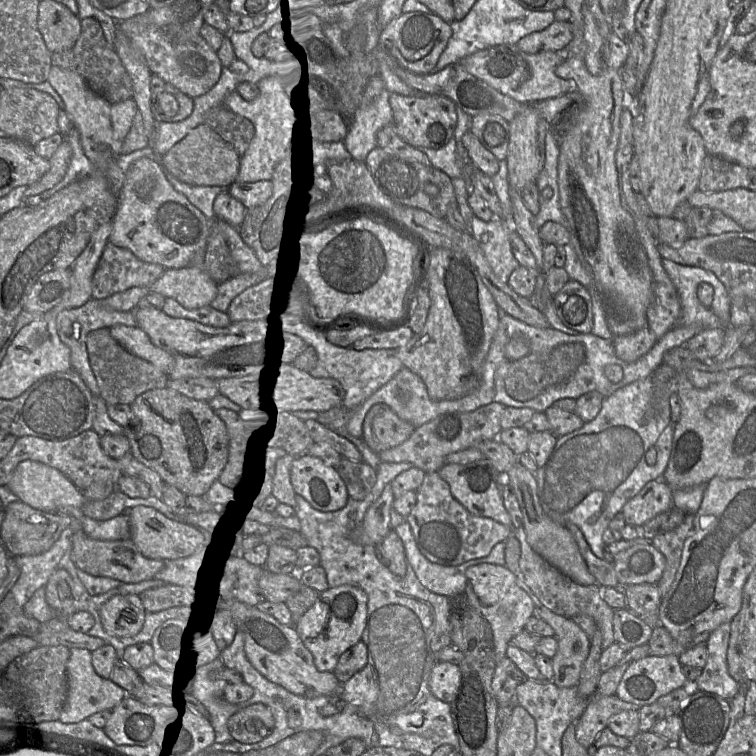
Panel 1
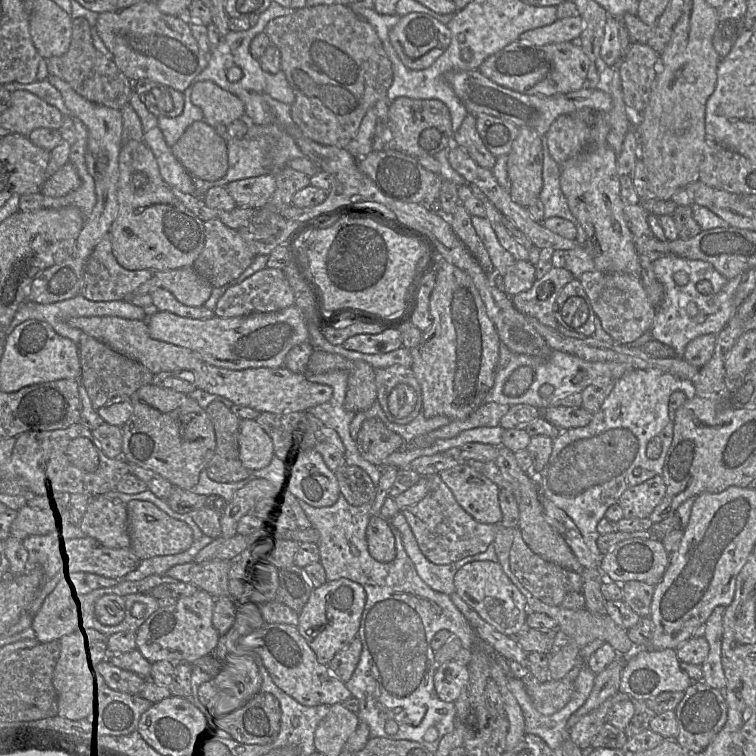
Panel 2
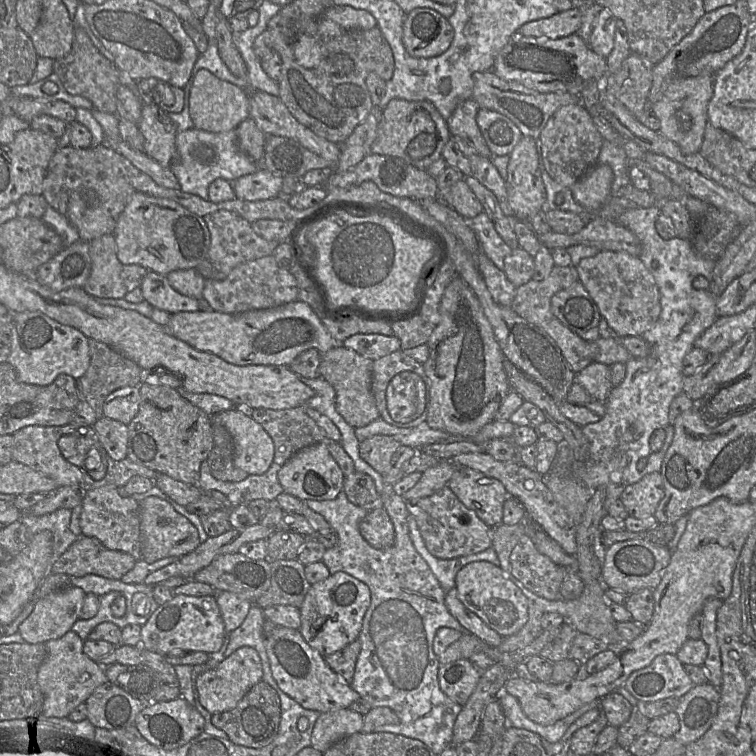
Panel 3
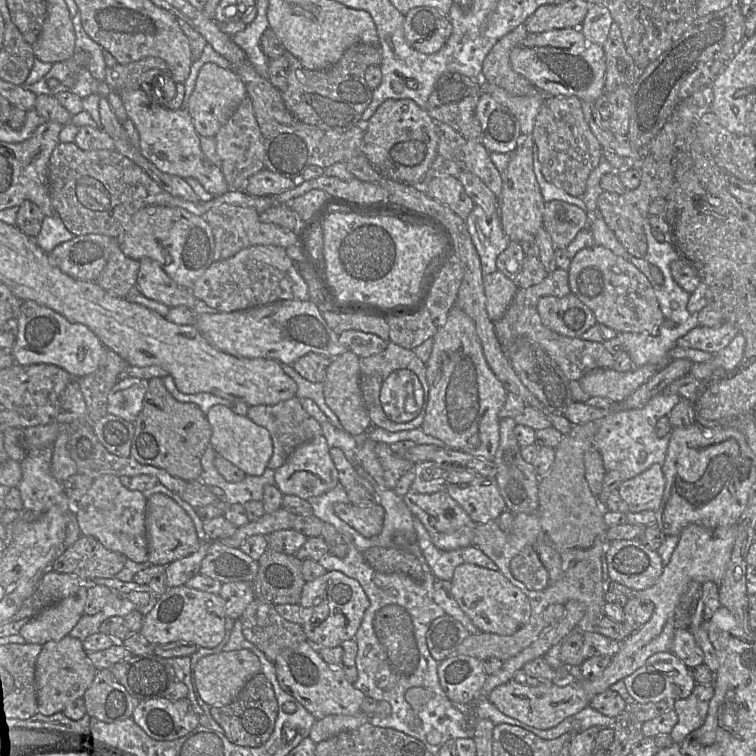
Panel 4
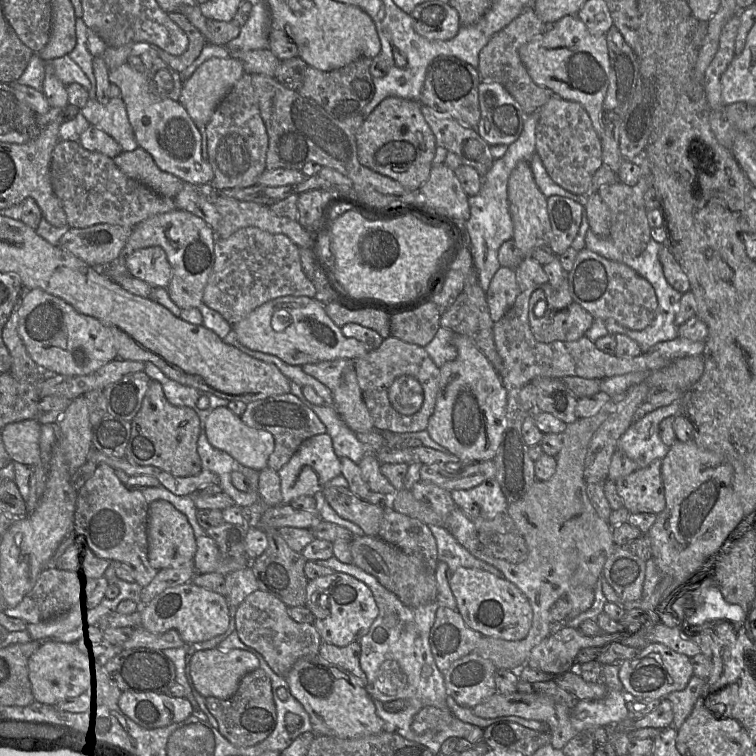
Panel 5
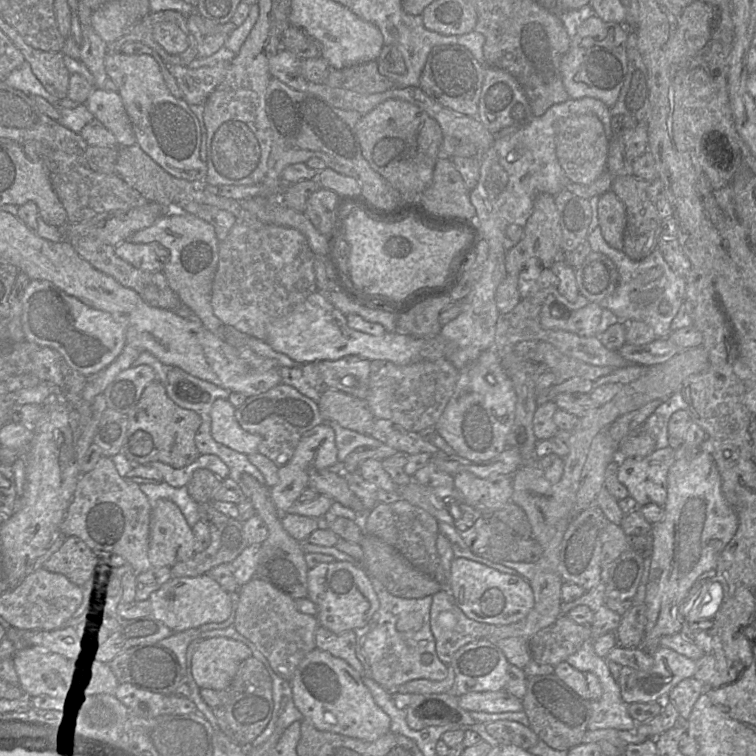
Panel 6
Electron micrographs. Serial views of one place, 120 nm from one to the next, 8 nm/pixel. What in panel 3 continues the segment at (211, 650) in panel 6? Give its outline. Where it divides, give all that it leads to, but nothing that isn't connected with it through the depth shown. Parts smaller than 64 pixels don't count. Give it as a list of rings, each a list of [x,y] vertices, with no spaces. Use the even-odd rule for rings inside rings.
[[[242,646],[226,657],[215,668],[201,674],[196,679],[200,704],[211,714],[233,709],[248,690],[262,680],[261,659],[255,649]]]

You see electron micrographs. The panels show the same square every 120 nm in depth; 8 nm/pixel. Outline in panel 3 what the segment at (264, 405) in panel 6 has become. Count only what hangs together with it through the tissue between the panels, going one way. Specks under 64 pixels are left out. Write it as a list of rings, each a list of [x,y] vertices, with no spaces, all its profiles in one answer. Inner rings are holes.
[[[303,406],[284,409],[254,409],[251,417],[271,437],[273,463],[284,465],[303,448],[326,440],[325,432],[304,411]]]

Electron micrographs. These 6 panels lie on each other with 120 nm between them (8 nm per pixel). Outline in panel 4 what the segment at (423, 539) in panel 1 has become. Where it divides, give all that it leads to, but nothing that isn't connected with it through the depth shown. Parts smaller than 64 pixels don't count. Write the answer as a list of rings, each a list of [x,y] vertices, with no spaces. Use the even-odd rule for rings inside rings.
[[[409,490],[403,499],[412,514],[427,530],[435,547],[443,551],[452,551],[472,546],[474,530],[477,524],[447,491],[421,494]]]

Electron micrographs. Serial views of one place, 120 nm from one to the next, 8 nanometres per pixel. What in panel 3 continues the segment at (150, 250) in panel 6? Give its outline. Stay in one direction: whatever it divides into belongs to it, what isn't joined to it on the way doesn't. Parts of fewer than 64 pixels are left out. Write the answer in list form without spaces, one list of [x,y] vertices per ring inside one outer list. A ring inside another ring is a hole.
[[[148,271],[140,288],[144,300],[154,308],[170,314],[199,311],[199,300],[180,294],[170,285],[166,276],[157,272]]]

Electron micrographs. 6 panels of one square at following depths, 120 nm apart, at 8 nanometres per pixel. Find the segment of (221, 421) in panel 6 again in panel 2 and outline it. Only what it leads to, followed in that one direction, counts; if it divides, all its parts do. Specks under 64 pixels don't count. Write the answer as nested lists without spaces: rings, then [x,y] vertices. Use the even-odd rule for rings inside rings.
[[[240,420],[238,444],[240,461],[250,471],[265,468],[273,458],[272,440],[255,420]]]

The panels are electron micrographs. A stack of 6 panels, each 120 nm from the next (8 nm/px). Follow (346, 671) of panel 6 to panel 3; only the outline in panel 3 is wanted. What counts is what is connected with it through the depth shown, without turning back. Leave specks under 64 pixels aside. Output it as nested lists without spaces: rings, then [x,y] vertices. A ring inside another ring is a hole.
[[[278,626],[264,639],[272,676],[279,688],[303,708],[320,713],[348,708],[360,695],[345,683],[309,646],[299,630]]]

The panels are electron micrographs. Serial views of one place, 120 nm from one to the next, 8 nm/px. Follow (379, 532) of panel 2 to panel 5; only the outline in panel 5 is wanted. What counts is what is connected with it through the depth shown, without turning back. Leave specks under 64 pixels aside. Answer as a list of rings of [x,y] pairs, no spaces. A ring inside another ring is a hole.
[[[325,486],[322,489],[330,507],[343,519],[348,520],[362,529],[366,536],[377,536],[386,506],[370,504],[350,492],[347,487]]]

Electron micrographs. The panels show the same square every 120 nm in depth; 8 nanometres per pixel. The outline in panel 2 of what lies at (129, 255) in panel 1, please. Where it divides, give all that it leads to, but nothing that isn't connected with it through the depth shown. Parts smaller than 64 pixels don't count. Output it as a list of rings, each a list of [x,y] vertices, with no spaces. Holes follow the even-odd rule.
[[[105,235],[95,246],[84,263],[83,280],[79,294],[92,301],[127,300],[129,296],[153,275],[150,269],[127,270],[122,267],[112,252],[109,235]]]

